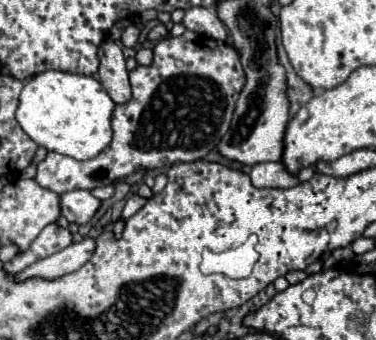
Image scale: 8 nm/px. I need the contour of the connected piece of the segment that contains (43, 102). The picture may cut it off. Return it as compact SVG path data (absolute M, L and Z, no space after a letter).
M42 71L24 81L18 99L16 121L24 133L48 151L56 151L74 159L92 159L112 141L112 111L114 101L106 89L90 75L64 71Z

